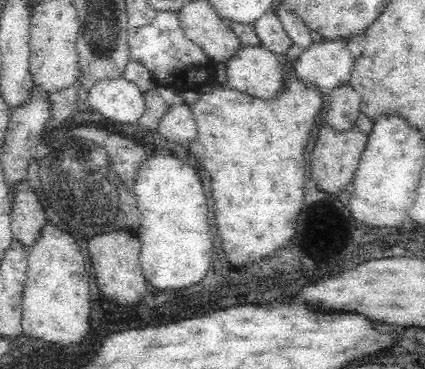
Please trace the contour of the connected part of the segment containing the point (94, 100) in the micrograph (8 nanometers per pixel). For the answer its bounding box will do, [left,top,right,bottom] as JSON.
[88,75,145,125]

